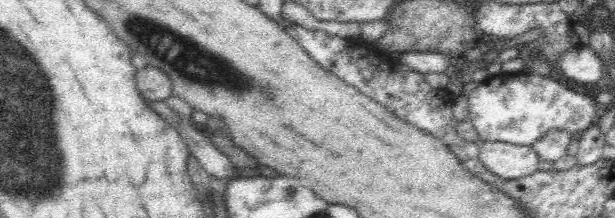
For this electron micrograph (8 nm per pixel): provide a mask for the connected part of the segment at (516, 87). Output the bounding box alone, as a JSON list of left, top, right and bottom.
[467,70,596,146]

